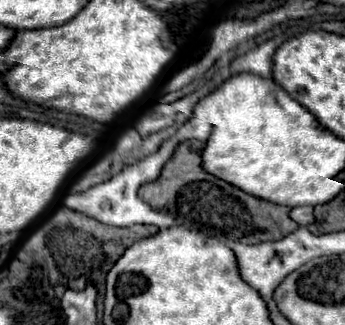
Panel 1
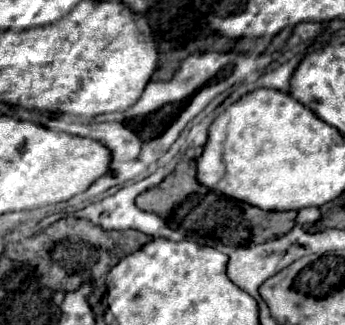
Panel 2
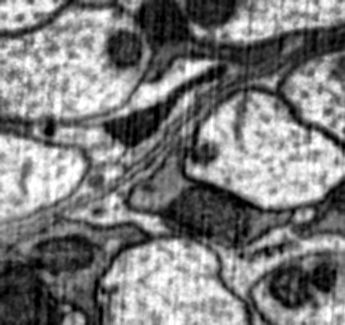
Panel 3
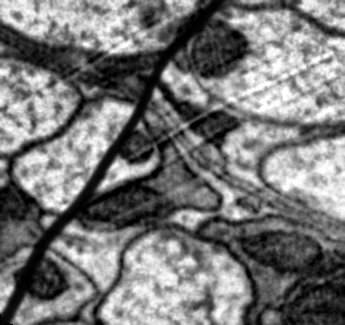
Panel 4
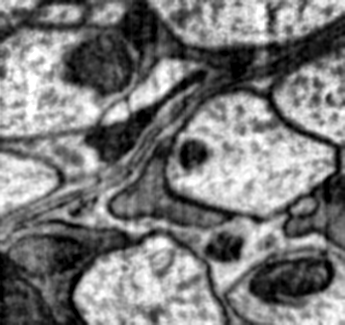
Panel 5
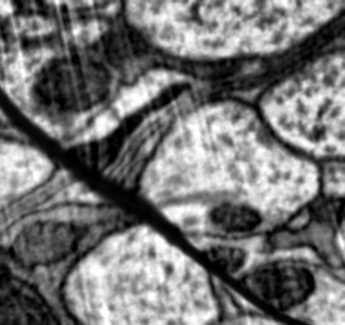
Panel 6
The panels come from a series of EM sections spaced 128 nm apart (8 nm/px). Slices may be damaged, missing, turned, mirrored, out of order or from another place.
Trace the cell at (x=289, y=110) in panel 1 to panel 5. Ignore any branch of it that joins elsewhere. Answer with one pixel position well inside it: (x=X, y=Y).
(x=238, y=153)

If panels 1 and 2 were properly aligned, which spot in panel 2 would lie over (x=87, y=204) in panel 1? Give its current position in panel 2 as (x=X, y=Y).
(x=94, y=214)

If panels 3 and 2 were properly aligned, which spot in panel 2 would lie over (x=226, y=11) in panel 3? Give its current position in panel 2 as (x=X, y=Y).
(x=234, y=7)

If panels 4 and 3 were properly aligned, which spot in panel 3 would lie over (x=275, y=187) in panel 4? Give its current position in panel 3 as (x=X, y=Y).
(x=61, y=192)

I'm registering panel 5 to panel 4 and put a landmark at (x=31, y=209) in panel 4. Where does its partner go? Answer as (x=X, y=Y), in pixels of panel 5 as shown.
(x=325, y=194)

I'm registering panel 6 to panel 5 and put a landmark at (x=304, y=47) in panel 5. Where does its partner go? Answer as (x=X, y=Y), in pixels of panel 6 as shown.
(x=299, y=54)

